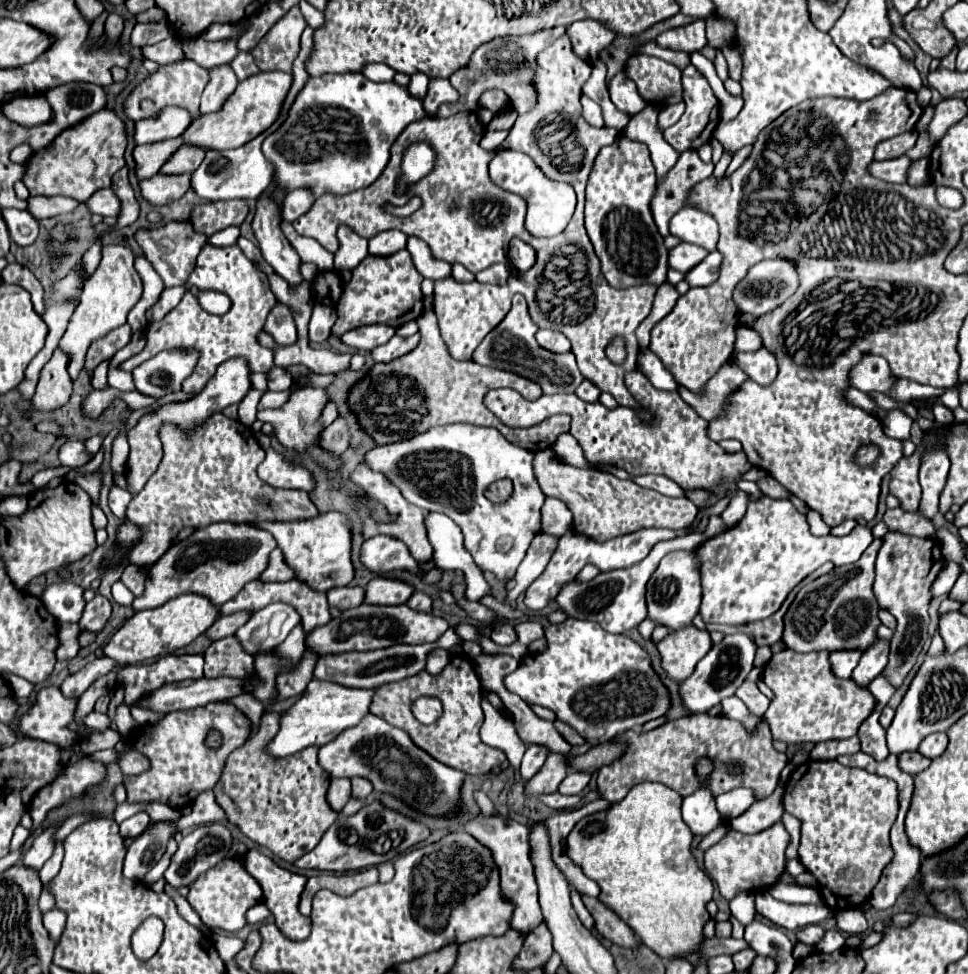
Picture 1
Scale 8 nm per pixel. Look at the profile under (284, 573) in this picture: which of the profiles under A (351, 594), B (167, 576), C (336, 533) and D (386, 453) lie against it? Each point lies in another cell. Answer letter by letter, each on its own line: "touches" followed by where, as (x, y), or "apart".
A: apart
B: touches (268, 562)
C: touches (287, 562)
D: apart

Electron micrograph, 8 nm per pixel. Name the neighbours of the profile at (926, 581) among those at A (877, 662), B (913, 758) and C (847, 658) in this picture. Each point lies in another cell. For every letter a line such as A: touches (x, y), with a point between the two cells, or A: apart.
A: touches (888, 657)
B: apart
C: apart

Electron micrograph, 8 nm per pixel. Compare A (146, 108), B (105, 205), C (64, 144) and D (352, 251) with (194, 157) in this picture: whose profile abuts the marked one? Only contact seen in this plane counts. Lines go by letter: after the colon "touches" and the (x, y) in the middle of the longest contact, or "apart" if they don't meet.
A: apart
B: apart
C: apart
D: apart

